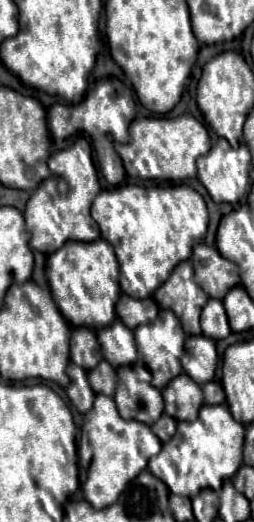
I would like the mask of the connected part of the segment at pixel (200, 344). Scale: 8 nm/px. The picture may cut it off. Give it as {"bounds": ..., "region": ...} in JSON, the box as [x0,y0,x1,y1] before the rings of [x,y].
{"bounds":[182,335,218,385],"region":[[[204,335],[188,337],[184,345],[184,357],[182,357],[182,367],[186,375],[192,377],[198,385],[204,385],[214,379],[216,373],[216,363],[218,363],[218,353],[216,345],[212,339]]]}

